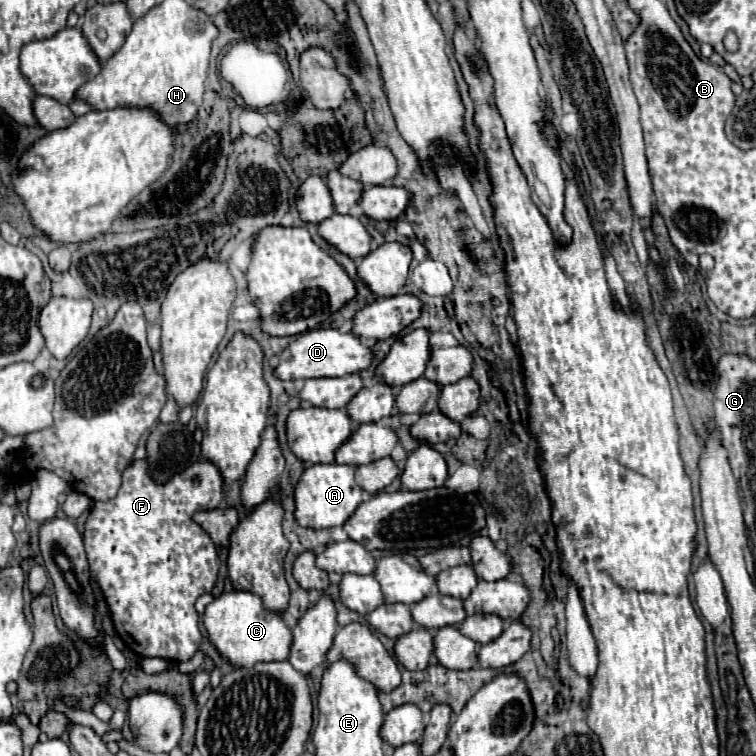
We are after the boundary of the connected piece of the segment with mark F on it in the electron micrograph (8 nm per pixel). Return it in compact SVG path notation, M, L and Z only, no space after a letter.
M146 460L134 462L122 474L122 486L118 496L108 502L96 502L90 510L84 544L86 556L90 562L90 572L100 584L116 632L124 638L124 644L144 656L160 656L166 660L190 660L202 642L202 634L198 630L198 612L194 602L198 596L208 594L218 578L218 552L210 536L190 520L190 516L198 510L212 510L222 502L222 476L218 468L204 460L196 462L186 472L174 476L174 480L164 486L154 484L150 476L146 476Z

